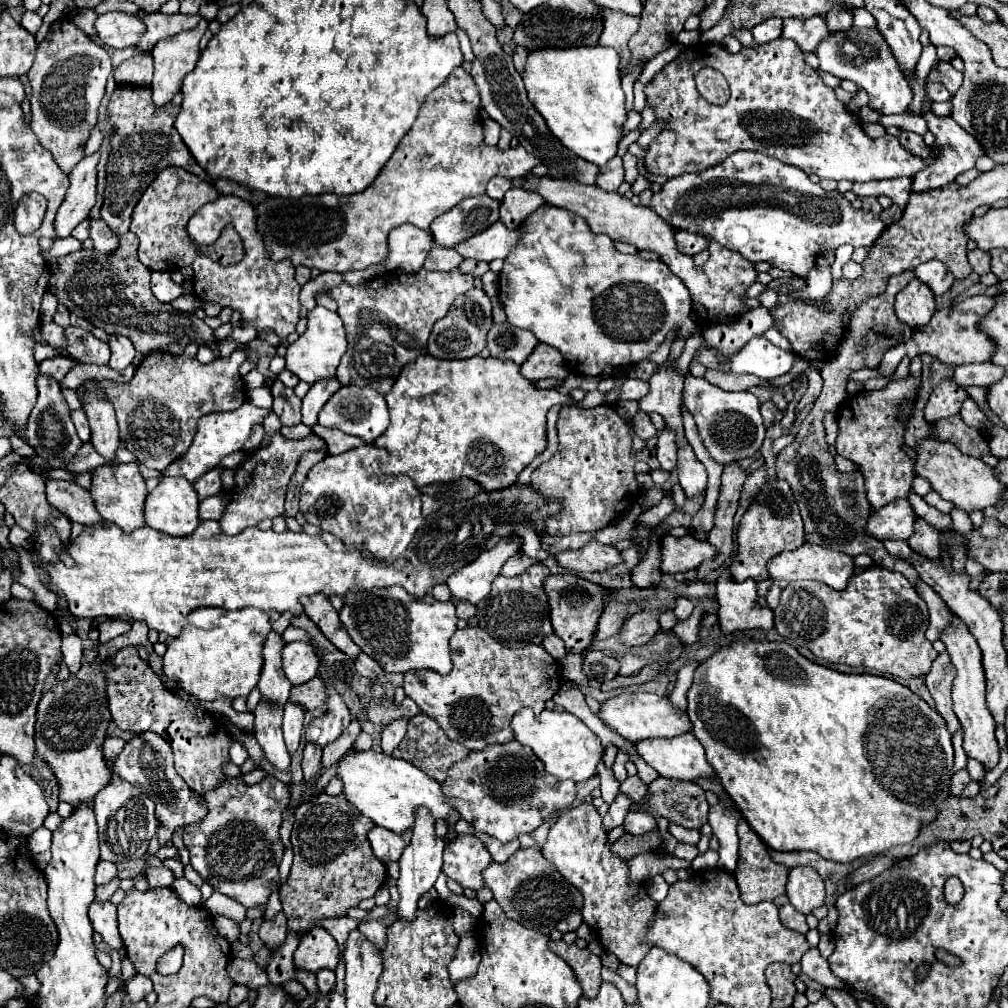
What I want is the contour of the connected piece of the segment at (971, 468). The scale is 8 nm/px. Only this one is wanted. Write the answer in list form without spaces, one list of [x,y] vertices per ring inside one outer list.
[[[926,437],[916,447],[916,473],[930,481],[932,489],[940,493],[942,499],[952,501],[958,509],[964,509],[966,513],[972,511],[984,511],[990,505],[996,505],[1004,499],[1006,485],[1000,483],[994,475],[994,469],[986,465],[982,459],[966,457],[962,455],[952,443],[944,443],[932,437]]]

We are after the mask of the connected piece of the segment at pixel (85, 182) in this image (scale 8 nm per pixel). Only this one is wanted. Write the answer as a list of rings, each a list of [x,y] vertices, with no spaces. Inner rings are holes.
[[[100,153],[86,155],[70,175],[70,189],[56,215],[58,237],[68,237],[72,229],[90,217],[90,209],[96,203],[96,165]]]

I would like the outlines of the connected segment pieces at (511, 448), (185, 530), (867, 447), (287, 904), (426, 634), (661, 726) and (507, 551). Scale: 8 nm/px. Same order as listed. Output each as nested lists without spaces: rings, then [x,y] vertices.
[[[422,355],[416,363],[410,363],[408,367],[404,367],[404,371],[400,373],[400,379],[396,381],[396,387],[392,387],[394,391],[390,391],[386,395],[388,401],[388,411],[390,411],[390,425],[386,429],[386,433],[382,437],[378,437],[374,443],[378,447],[384,447],[390,453],[390,459],[386,463],[386,475],[408,475],[416,487],[424,487],[430,483],[454,483],[460,481],[464,477],[476,481],[478,485],[482,485],[486,491],[496,491],[496,489],[506,489],[512,483],[516,483],[518,475],[522,473],[524,467],[528,467],[536,455],[540,455],[546,447],[548,447],[548,435],[546,435],[546,413],[552,405],[572,405],[576,403],[570,395],[562,395],[556,389],[540,389],[536,387],[532,381],[524,379],[520,375],[520,367],[512,361],[498,361],[494,357],[470,357],[464,361],[446,361],[446,359],[436,359],[432,355]]]
[[[164,477],[160,479],[160,485],[148,493],[146,497],[146,507],[144,507],[144,517],[146,517],[146,525],[168,533],[168,535],[176,535],[176,537],[186,537],[192,535],[192,531],[196,531],[196,527],[200,525],[200,517],[198,517],[198,493],[194,491],[192,483],[184,477]]]
[[[904,379],[904,381],[890,381],[880,391],[866,391],[846,399],[838,409],[838,439],[836,439],[836,453],[860,465],[866,485],[866,497],[872,509],[880,509],[886,503],[906,497],[914,473],[912,473],[912,459],[902,451],[904,443],[904,425],[896,419],[896,405],[910,401],[916,397],[916,389],[920,379]]]
[[[318,793],[314,799],[302,803],[294,811],[294,829],[292,829],[292,849],[294,849],[294,863],[290,869],[290,877],[286,885],[280,887],[280,901],[282,911],[288,919],[288,929],[296,933],[304,933],[312,919],[322,917],[340,917],[346,915],[348,907],[356,907],[362,899],[370,899],[376,895],[376,891],[386,883],[386,865],[374,857],[372,847],[368,843],[368,831],[374,827],[374,823],[360,815],[352,803],[340,793],[340,795],[328,795]]]
[[[402,587],[374,589],[374,595],[362,595],[364,591],[354,591],[344,597],[344,607],[340,619],[354,639],[354,643],[370,655],[388,673],[406,673],[412,669],[432,669],[440,675],[452,671],[450,659],[450,637],[456,631],[456,607],[450,603],[432,601],[424,597],[422,601],[412,601],[412,597]]]
[[[622,693],[600,707],[600,719],[612,727],[624,739],[636,743],[652,737],[676,737],[692,731],[692,723],[686,711],[672,705],[670,697],[660,697],[654,693]]]
[[[512,539],[510,543],[500,541],[496,547],[482,551],[476,561],[464,565],[454,575],[448,577],[446,585],[456,601],[468,601],[478,605],[490,593],[492,581],[498,577],[506,559],[520,551],[522,539]]]

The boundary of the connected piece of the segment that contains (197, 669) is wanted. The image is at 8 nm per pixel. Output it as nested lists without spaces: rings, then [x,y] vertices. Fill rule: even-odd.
[[[220,607],[196,609],[184,623],[182,635],[168,643],[168,651],[162,657],[164,675],[176,681],[186,693],[204,701],[216,701],[222,697],[248,697],[258,685],[262,673],[262,649],[268,631],[268,615],[254,607],[240,611],[224,611]]]

